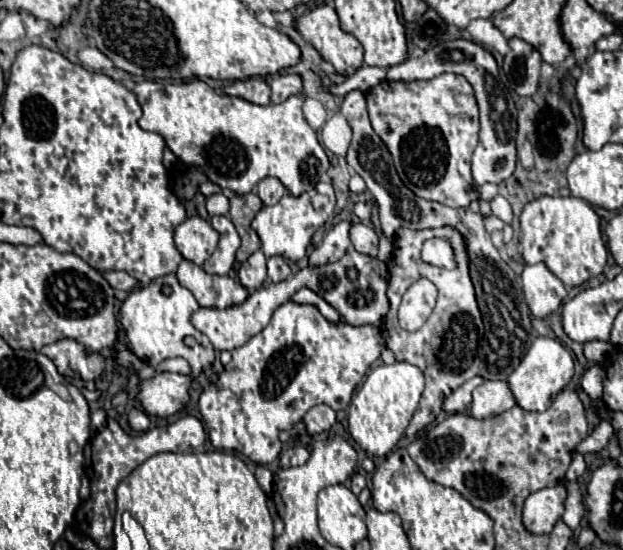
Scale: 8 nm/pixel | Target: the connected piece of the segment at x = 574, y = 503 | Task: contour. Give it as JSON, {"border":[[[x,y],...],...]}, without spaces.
{"border":[[[565,481],[563,483],[567,489],[567,499],[565,499],[565,513],[563,513],[563,521],[575,529],[581,519],[585,517],[585,507],[583,507],[583,495],[579,489],[577,481]]]}

